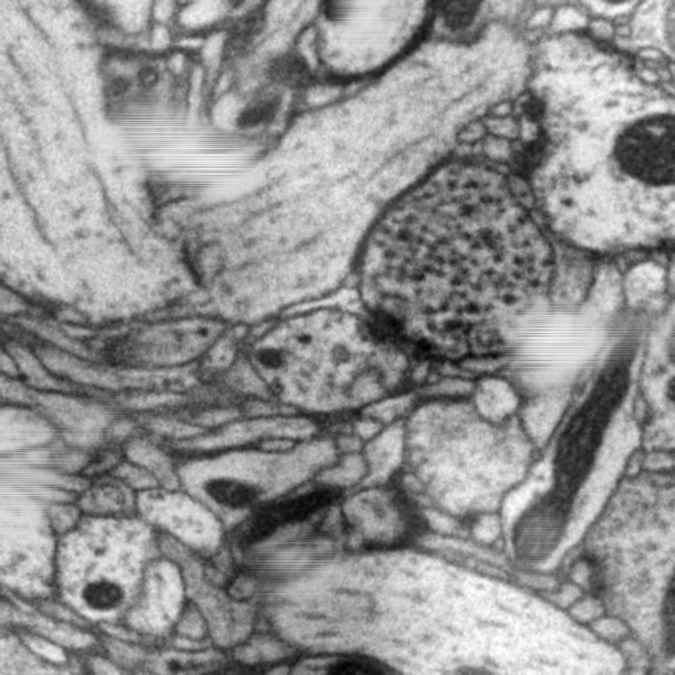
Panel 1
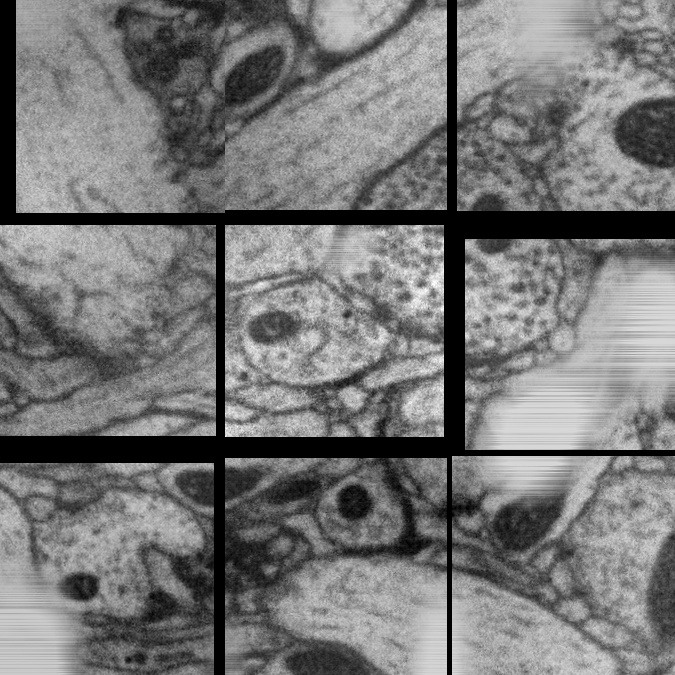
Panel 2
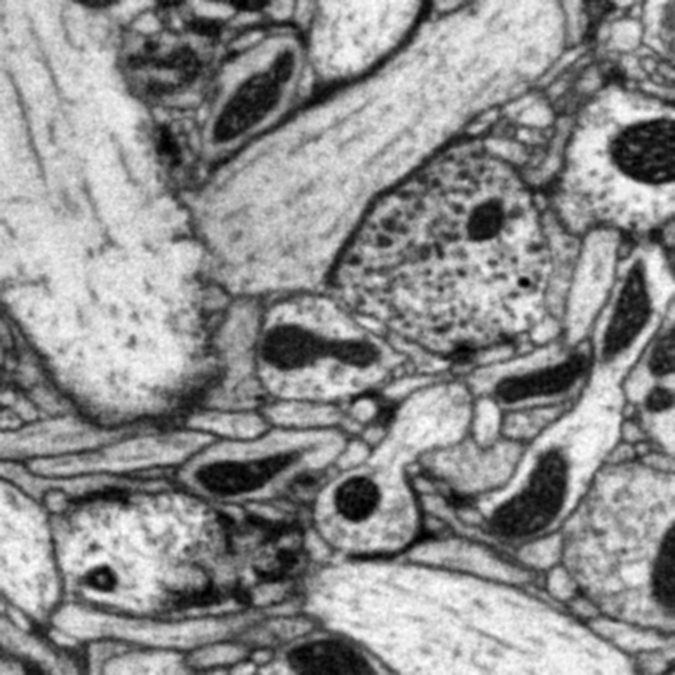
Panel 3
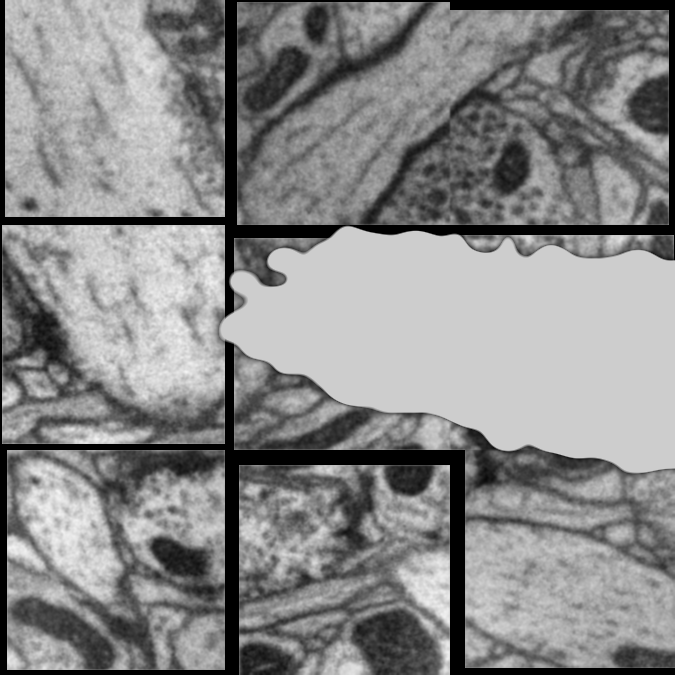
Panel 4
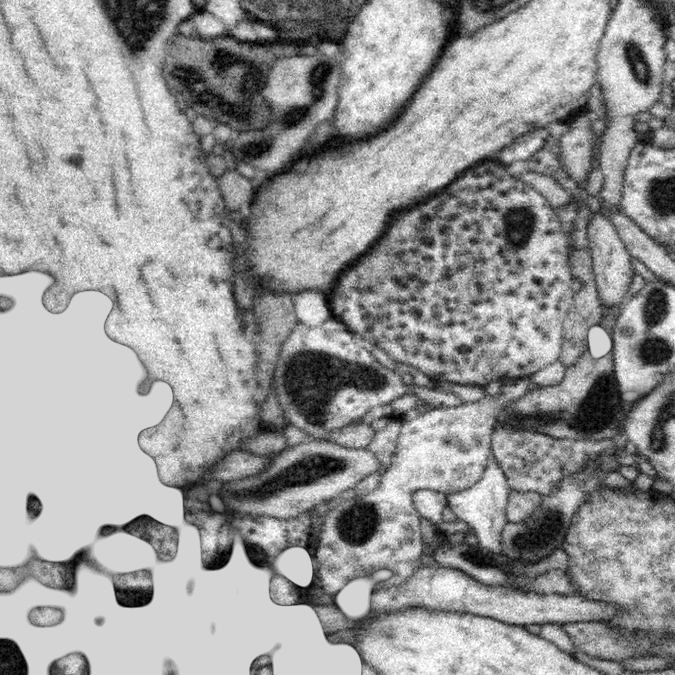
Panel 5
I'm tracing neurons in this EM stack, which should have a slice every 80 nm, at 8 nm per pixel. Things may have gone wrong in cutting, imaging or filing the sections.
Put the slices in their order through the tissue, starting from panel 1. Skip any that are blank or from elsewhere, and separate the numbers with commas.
1, 2, 3, 4, 5

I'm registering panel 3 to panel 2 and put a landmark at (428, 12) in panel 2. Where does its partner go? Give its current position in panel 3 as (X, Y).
(431, 28)

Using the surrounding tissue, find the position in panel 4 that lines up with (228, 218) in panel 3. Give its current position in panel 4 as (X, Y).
(265, 182)

